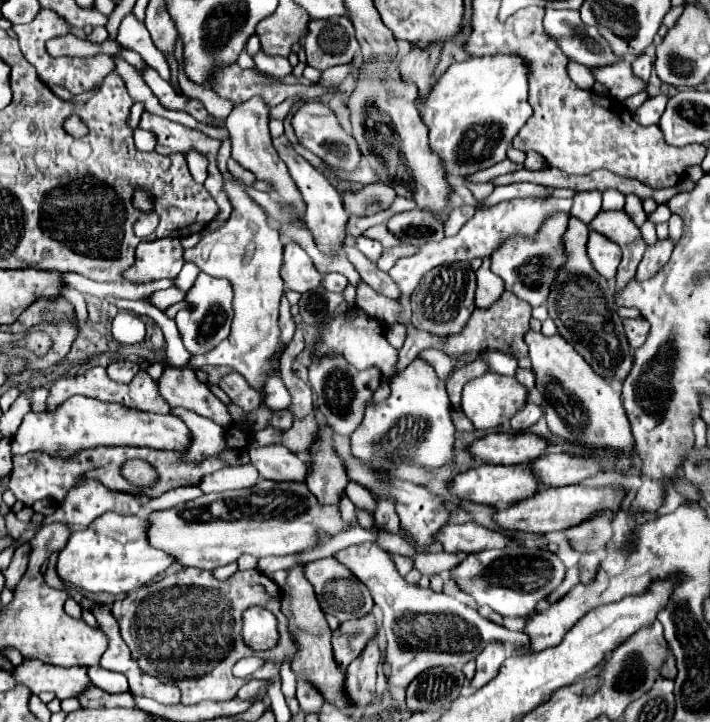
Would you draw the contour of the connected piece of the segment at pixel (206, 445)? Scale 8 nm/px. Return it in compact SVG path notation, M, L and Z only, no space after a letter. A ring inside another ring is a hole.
M172 410L172 414L176 414L178 418L182 418L190 432L196 434L186 458L188 460L200 460L206 456L218 456L222 458L228 466L238 466L238 464L246 464L248 462L248 452L240 452L240 454L232 454L232 450L228 450L224 446L224 430L222 426L218 426L216 422L212 422L210 418L204 418L192 410Z

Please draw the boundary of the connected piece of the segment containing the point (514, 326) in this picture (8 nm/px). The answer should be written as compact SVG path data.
M504 292L492 306L474 308L468 324L458 334L452 334L452 336L446 336L446 338L440 338L440 336L430 334L426 330L418 330L412 322L408 322L408 324L404 324L406 340L404 340L404 346L400 348L398 366L404 368L408 364L408 356L416 356L424 348L436 348L436 350L442 350L444 354L448 354L454 360L452 372L456 372L456 370L472 364L472 362L488 364L486 354L490 350L504 352L504 354L508 354L512 358L526 358L528 356L528 348L526 348L526 344L524 344L524 340L520 336L524 334L524 330L528 330L530 314L532 314L532 306L528 302L516 298L512 292Z

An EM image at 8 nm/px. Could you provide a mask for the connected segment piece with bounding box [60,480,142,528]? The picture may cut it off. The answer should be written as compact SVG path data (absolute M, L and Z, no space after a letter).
M82 480L68 492L64 502L60 504L60 522L66 522L72 528L84 528L100 514L122 508L138 514L142 510L142 504L138 498L132 498L128 494L106 490L104 486L100 486L100 482Z

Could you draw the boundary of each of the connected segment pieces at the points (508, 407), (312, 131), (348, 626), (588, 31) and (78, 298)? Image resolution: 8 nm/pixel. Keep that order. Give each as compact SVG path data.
M486 372L484 376L468 382L468 386L464 386L462 410L476 428L486 430L486 428L496 428L496 426L506 424L520 410L520 406L526 404L526 398L528 398L528 392L516 378L502 376L496 372Z
M316 100L304 102L292 116L292 128L294 128L294 134L296 134L298 142L306 150L310 150L316 156L320 156L326 164L336 166L336 168L344 168L344 170L354 170L358 166L360 150L356 146L356 140L342 130L342 126L336 120L334 112L326 104L316 102Z
M372 614L356 620L346 620L338 630L332 632L334 658L342 670L360 656L360 650L364 650L364 642L368 642L372 634L376 634L376 622Z
M546 10L544 30L558 42L560 50L578 64L592 68L618 60L612 58L608 42L596 34L596 28L586 26L576 10Z
M70 287L66 288L64 290L64 299L74 306L80 323L84 323L89 319L85 299L78 290Z

